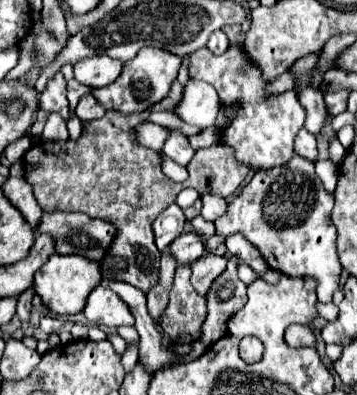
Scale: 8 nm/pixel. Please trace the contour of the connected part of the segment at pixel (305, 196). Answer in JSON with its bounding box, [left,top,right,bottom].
[215,155,341,303]

